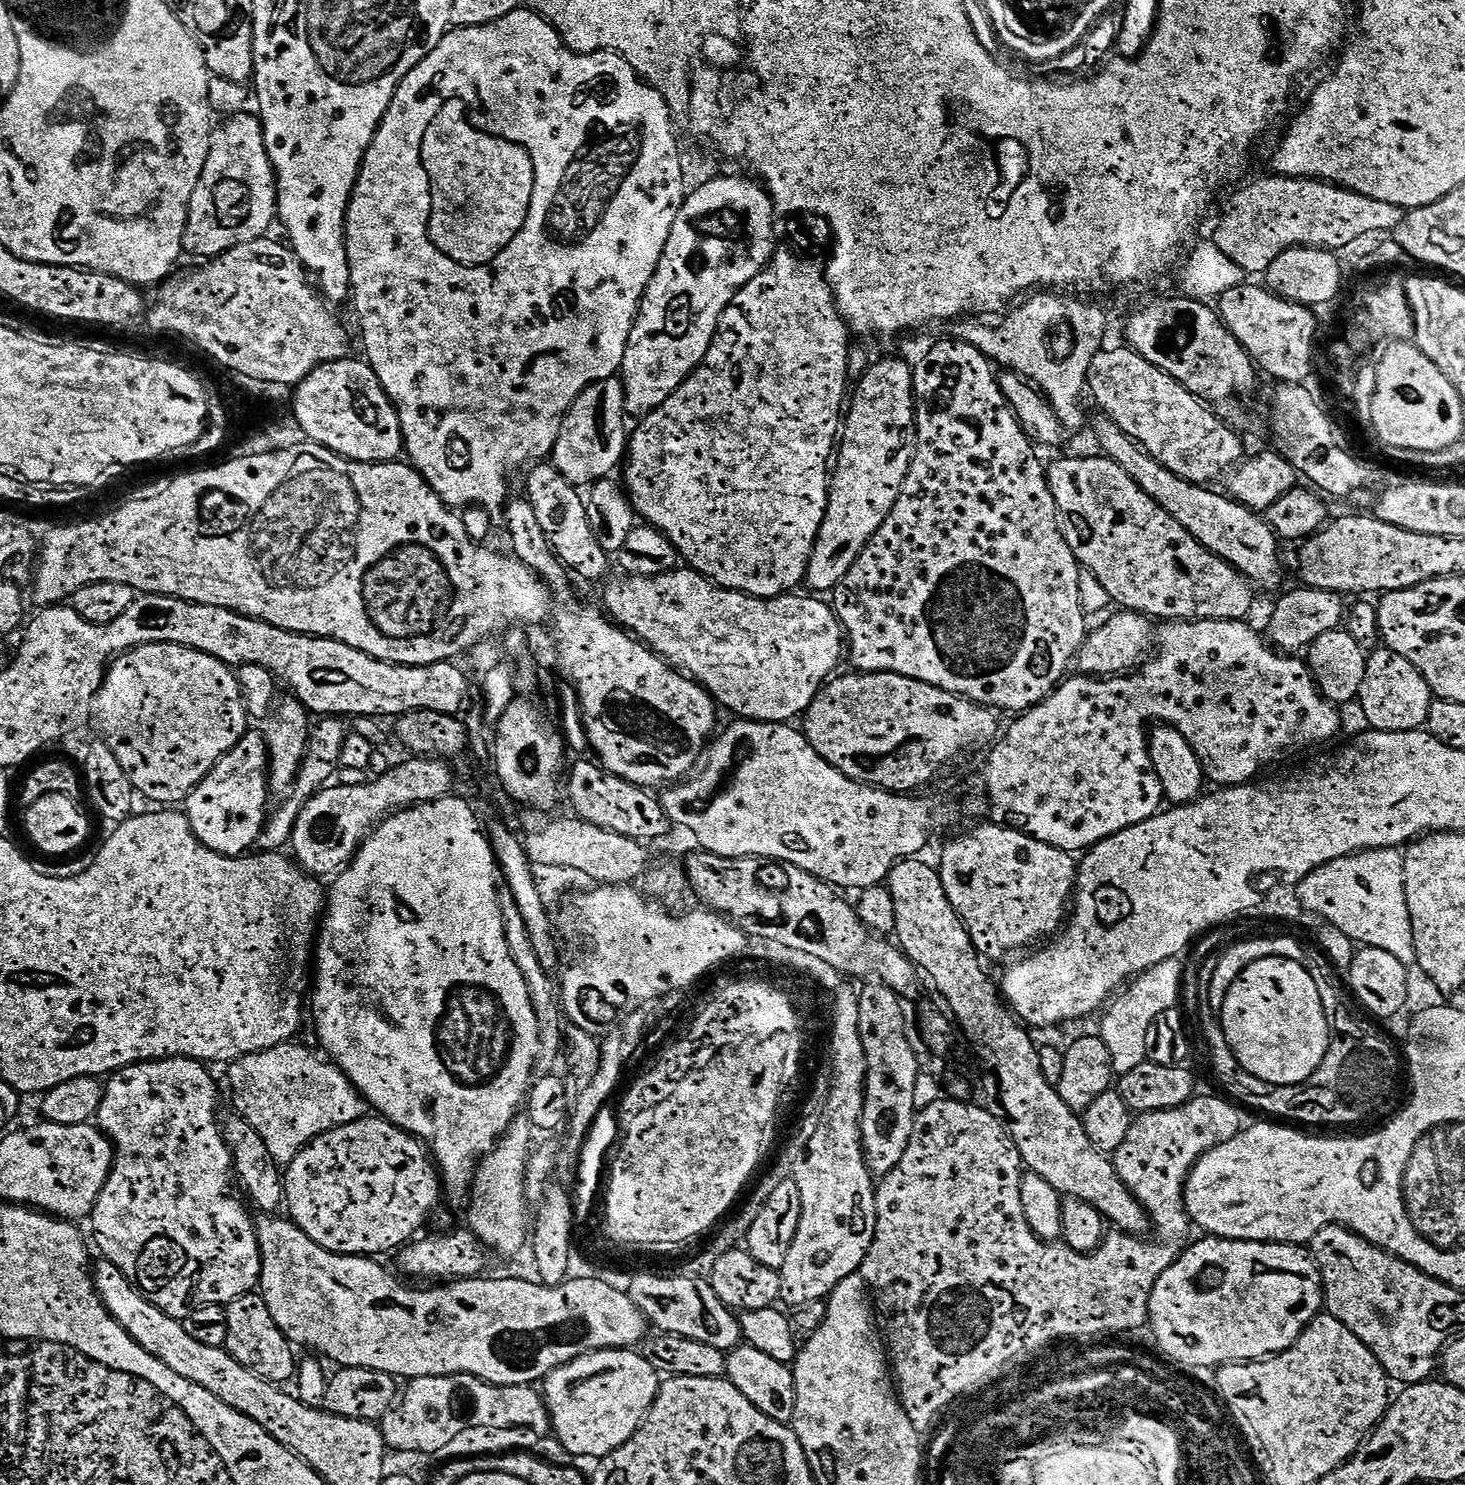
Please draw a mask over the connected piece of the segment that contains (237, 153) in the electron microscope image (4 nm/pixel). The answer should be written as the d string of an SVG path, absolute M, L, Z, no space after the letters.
M229 115L224 125L217 127L212 133L210 154L205 160L204 169L198 178L198 186L194 186L194 194L190 194L188 217L184 227L183 251L192 256L213 258L230 250L240 243L263 237L276 214L276 172L272 169L270 158L264 145L264 127L260 124L259 115Z

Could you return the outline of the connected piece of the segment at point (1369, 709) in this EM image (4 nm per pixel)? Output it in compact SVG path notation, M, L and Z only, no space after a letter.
M1380 646L1376 653L1368 656L1368 669L1360 687L1358 705L1360 704L1365 718L1368 719L1369 729L1378 732L1414 732L1423 729L1428 723L1433 699L1432 688L1424 675L1409 660L1402 658L1402 654L1390 651L1387 646Z

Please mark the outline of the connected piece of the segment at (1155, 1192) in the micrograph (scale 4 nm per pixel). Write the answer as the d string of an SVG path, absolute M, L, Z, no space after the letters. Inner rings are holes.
M1200 1094L1174 1110L1137 1115L1126 1134L1126 1142L1114 1153L1114 1163L1130 1191L1142 1202L1149 1202L1155 1196L1179 1193L1193 1166L1222 1142L1230 1142L1241 1130L1240 1112L1234 1105L1216 1096Z

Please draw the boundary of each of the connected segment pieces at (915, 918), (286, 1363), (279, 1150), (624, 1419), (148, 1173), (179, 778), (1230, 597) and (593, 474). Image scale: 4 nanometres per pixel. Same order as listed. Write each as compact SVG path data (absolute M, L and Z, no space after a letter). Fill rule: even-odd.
M920 858L901 860L899 864L892 865L892 872L886 881L896 914L895 943L913 965L922 962L922 956L930 956L932 950L968 950L968 954L962 956L973 956L977 950L959 914L954 906L950 906L939 871L922 861Z
M249 1294L239 1296L237 1300L227 1305L223 1331L228 1331L222 1340L223 1347L246 1370L258 1374L263 1380L270 1380L277 1386L287 1385L287 1380L297 1375L298 1356L295 1356L294 1345L291 1340L278 1330L274 1318L270 1318L270 1310L266 1306L263 1296Z
M289 1042L286 1044L279 1044L273 1048L267 1048L261 1052L255 1052L254 1054L246 1054L240 1056L237 1060L231 1061L227 1065L226 1071L228 1071L228 1084L232 1087L232 1100L236 1103L235 1111L239 1117L246 1123L254 1128L261 1135L263 1142L265 1143L266 1150L280 1166L286 1166L289 1161L296 1157L297 1153L309 1144L316 1136L321 1136L322 1133L330 1131L331 1128L337 1128L343 1124L349 1124L355 1120L361 1119L366 1112L366 1101L355 1088L352 1087L352 1083L349 1082L347 1076L344 1075L344 1071L333 1064L331 1060L325 1058L323 1055L318 1056L316 1053L311 1052L308 1048L303 1048L300 1042Z
M618 1348L582 1353L543 1381L542 1395L548 1405L550 1428L572 1456L609 1456L612 1444L621 1448L627 1442L624 1436L630 1439L628 1432L634 1435L632 1428L638 1431L656 1401L661 1383L661 1374L639 1351ZM580 1372L600 1372L600 1376L580 1384Z
M171 1056L169 1060L142 1060L139 1064L131 1064L125 1068L118 1069L111 1073L103 1085L104 1096L100 1099L100 1105L94 1117L95 1123L101 1132L112 1141L114 1145L114 1159L112 1169L108 1175L108 1180L104 1183L104 1189L98 1194L96 1204L92 1207L90 1223L96 1231L96 1244L100 1247L99 1255L105 1260L109 1260L122 1274L140 1291L147 1300L154 1306L158 1306L168 1316L177 1318L184 1317L184 1300L190 1288L190 1260L194 1260L192 1248L194 1248L194 1236L190 1236L190 1226L194 1224L194 1202L200 1202L200 1190L198 1182L192 1180L192 1184L184 1184L184 1194L182 1194L182 1170L176 1168L176 1164L200 1164L194 1160L194 1156L226 1156L231 1154L231 1150L224 1140L221 1121L216 1121L216 1080L207 1072L199 1060L188 1060L185 1056Z
M142 644L137 648L129 648L127 652L119 653L109 663L105 674L104 683L100 685L96 695L94 705L94 721L100 727L99 735L108 744L110 750L121 763L122 770L125 771L133 788L139 795L144 795L146 799L153 800L156 806L176 806L181 802L187 801L192 795L192 791L202 782L217 761L223 759L235 744L238 743L250 728L250 717L244 707L244 698L237 680L237 673L227 664L223 664L218 658L214 658L205 652L199 652L193 648L187 648L181 644Z
M1095 454L1096 456L1076 456L1073 460L1056 460L1053 464L1049 463L1046 468L1048 477L1048 489L1052 491L1052 503L1055 511L1060 511L1060 516L1064 519L1064 540L1068 543L1067 551L1070 553L1071 559L1080 563L1081 569L1090 571L1097 576L1098 582L1105 587L1106 594L1109 595L1111 603L1118 605L1121 609L1129 612L1143 613L1148 618L1155 618L1157 621L1167 622L1169 620L1242 620L1247 621L1248 611L1255 602L1257 593L1254 591L1254 585L1251 580L1242 575L1237 568L1232 567L1221 556L1215 554L1209 549L1202 547L1190 533L1188 533L1181 524L1174 522L1174 518L1170 518L1170 514L1162 507L1157 500L1152 498L1150 494L1146 494L1141 490L1138 482L1126 474L1126 470L1122 466L1118 466L1118 462L1109 460L1103 454Z
M619 377L600 380L594 383L578 396L568 408L563 418L563 424L559 430L559 436L555 440L550 457L552 465L559 471L565 480L577 488L585 488L594 485L612 474L612 470L623 461L627 451L628 441L627 408L625 406L624 384Z

